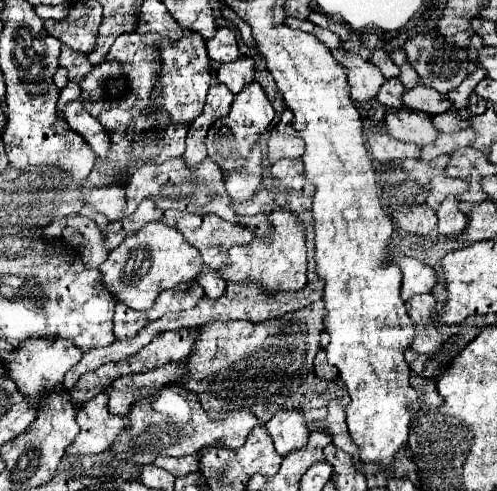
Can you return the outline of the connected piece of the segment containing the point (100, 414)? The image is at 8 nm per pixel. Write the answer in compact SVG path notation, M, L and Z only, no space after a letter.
M99 393L77 411L81 427L75 441L65 449L65 455L97 455L113 445L121 429L127 427L125 417L107 411L107 395Z

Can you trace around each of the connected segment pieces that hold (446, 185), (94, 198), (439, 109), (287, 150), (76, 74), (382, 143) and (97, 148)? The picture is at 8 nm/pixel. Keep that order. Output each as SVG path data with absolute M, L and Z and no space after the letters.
M437 175L429 181L429 195L427 195L427 205L431 209L437 209L437 205L447 197L447 195L459 195L467 189L465 179L451 179L445 175Z
M119 185L93 187L87 191L85 205L91 205L97 213L103 213L109 221L117 221L123 217L125 189Z
M417 85L409 91L405 91L403 95L403 103L407 109L413 111L423 111L429 115L437 115L437 113L445 113L451 109L449 99L445 99L445 95L425 87L425 85Z
M287 109L281 117L281 121L275 125L273 133L269 135L267 143L267 157L269 161L277 161L281 157L301 157L305 151L305 143L299 135L293 133L291 127L291 111Z
M61 45L61 55L59 55L59 65L69 71L69 81L81 83L81 79L93 69L85 53L77 53L71 47Z
M373 133L369 135L371 155L377 161L395 161L395 159L417 159L419 147L393 139L389 133Z
M71 101L65 109L63 109L63 117L69 123L69 127L83 135L85 143L95 151L97 157L105 157L109 151L109 133L107 129L95 119L91 117L85 109L81 101Z

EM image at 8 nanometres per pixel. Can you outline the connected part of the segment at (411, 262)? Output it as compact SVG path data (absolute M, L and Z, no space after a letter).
M399 257L395 263L401 267L403 283L401 283L401 299L407 301L411 295L417 293L429 293L435 285L435 271L427 265L423 265L419 259L413 257Z

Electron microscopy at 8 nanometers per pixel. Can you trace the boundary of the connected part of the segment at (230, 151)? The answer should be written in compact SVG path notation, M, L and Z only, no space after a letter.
M249 83L239 95L235 95L235 101L231 105L229 115L219 117L209 133L207 133L207 149L209 149L209 157L221 167L221 169L237 169L241 167L241 163L245 163L245 159L249 157L251 147L257 143L259 135L267 129L267 125L273 121L275 117L275 109L271 105L271 101L267 99L265 91L261 89L259 83Z

